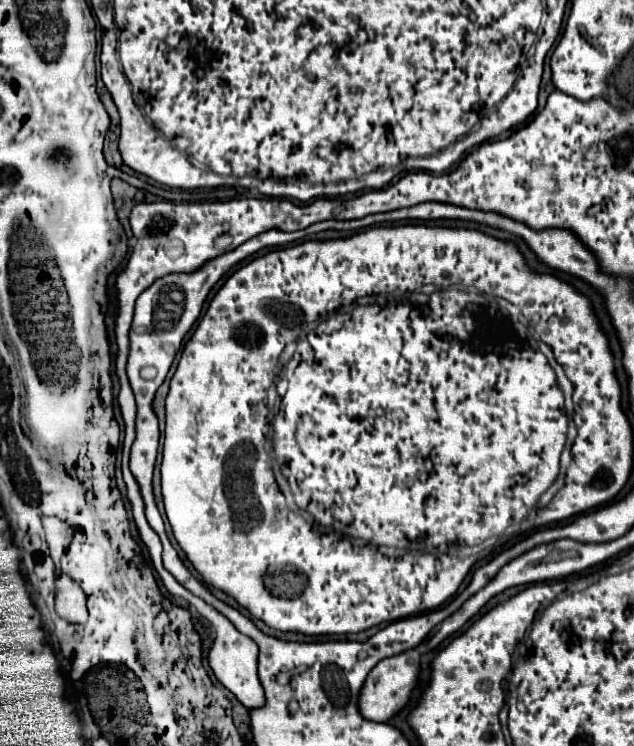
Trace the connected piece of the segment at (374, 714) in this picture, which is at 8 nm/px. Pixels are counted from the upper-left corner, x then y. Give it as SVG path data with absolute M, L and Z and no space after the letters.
M418 648L380 660L378 666L368 674L358 696L358 710L362 718L374 720L374 722L386 722L388 718L392 718L408 704L408 698L412 694L412 688L416 686L416 680L418 680Z

